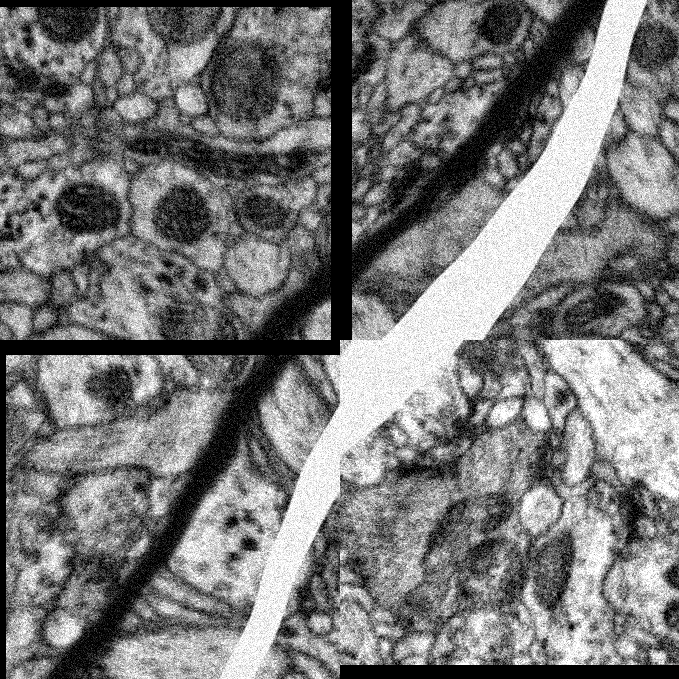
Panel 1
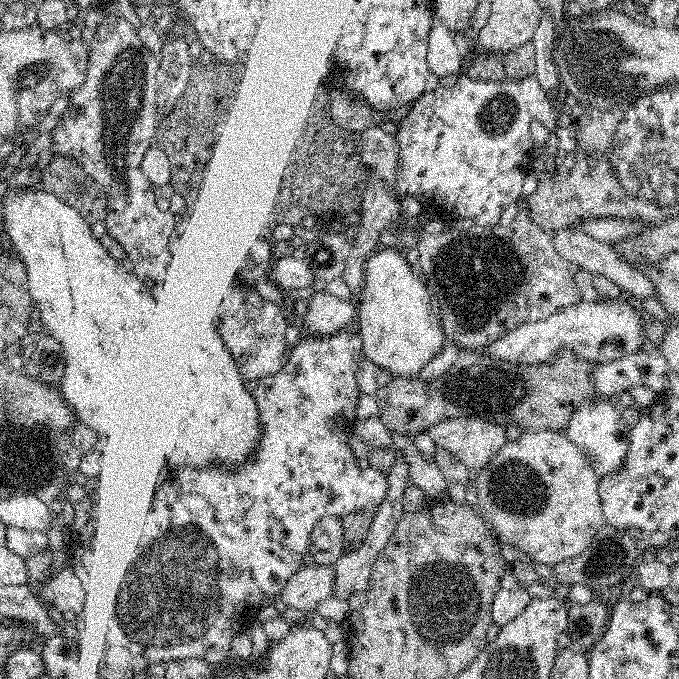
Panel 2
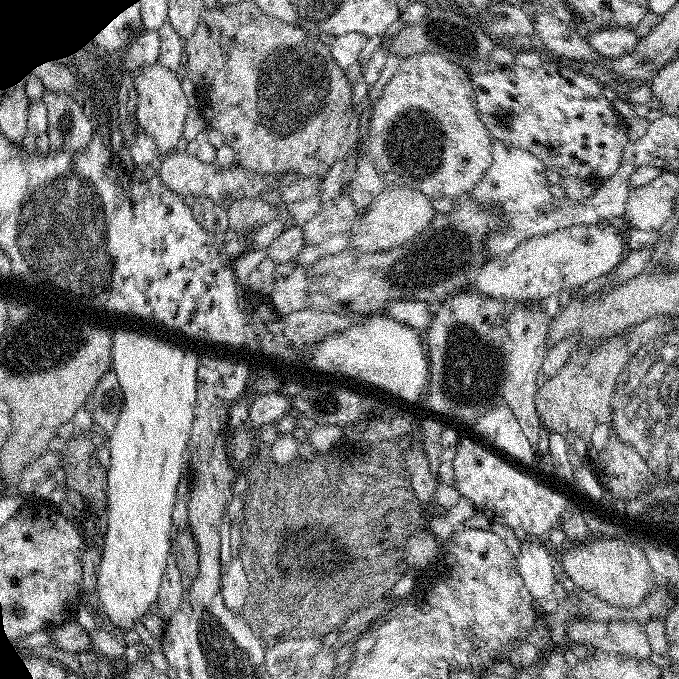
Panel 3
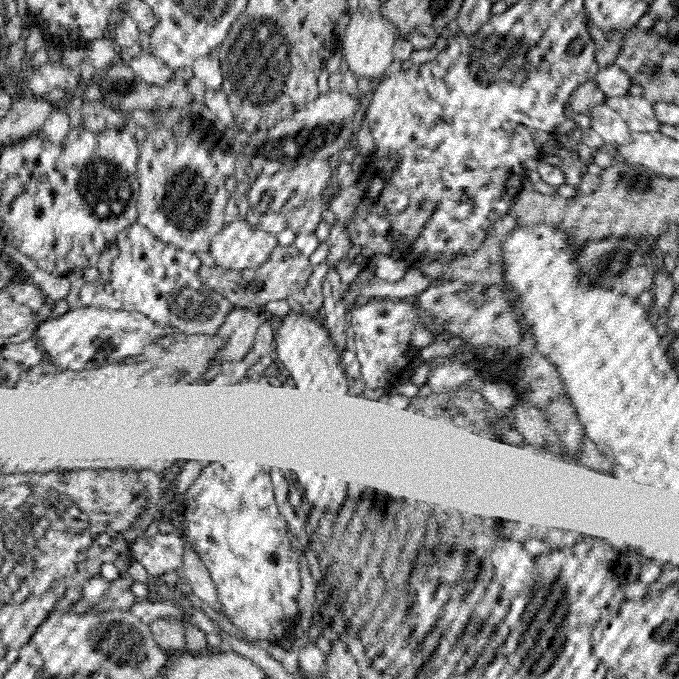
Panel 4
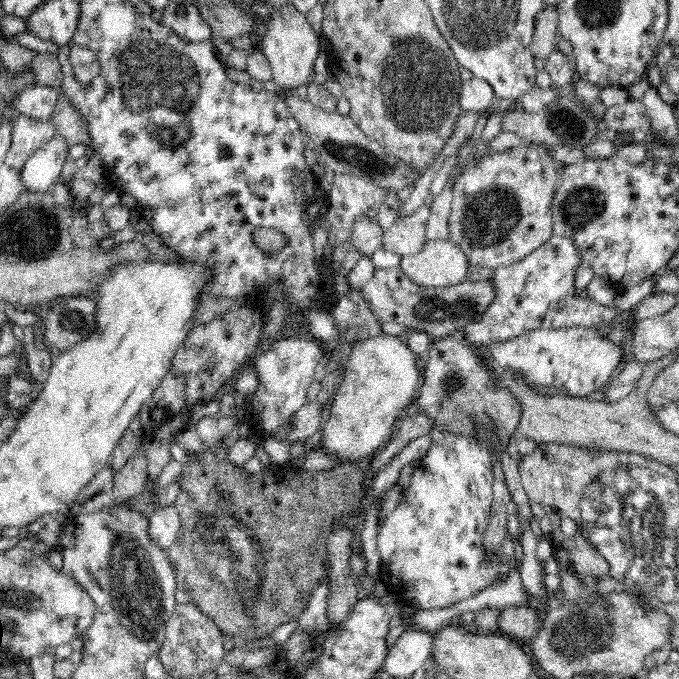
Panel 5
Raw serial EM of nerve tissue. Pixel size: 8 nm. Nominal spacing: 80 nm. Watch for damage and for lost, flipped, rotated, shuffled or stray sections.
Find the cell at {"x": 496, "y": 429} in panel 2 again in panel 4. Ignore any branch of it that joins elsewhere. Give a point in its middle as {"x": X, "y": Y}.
{"x": 238, "y": 247}

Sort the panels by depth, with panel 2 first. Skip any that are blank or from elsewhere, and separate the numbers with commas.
2, 3, 5, 4, 1

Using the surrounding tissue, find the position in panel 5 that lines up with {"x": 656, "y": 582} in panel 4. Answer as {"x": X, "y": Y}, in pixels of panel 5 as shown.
{"x": 27, "y": 551}

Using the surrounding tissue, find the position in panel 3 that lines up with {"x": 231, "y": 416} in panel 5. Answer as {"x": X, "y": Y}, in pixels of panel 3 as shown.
{"x": 259, "y": 405}

